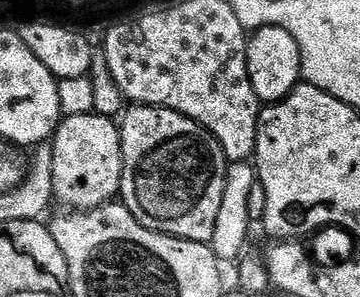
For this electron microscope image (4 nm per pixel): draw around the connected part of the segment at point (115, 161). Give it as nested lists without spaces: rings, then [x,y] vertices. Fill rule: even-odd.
[[[98,113],[70,115],[62,118],[51,139],[53,150],[53,193],[54,200],[73,211],[93,210],[102,203],[112,200],[121,190],[121,132],[118,124]]]

